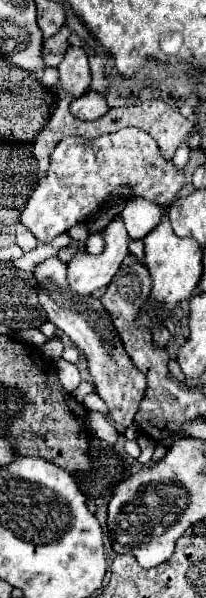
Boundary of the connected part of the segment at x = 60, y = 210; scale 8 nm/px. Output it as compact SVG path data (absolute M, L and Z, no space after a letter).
M124 128L124 130L118 130L116 134L104 134L94 140L68 136L54 148L48 174L46 174L46 178L40 180L38 188L30 194L26 208L20 216L20 222L30 228L30 232L38 238L38 242L48 242L48 240L56 238L58 234L64 234L68 228L76 226L78 222L86 222L86 220L94 218L102 210L102 206L106 206L110 202L108 194L116 186L126 186L126 184L134 188L136 196L154 200L168 208L174 202L174 196L178 194L178 190L184 186L184 176L178 168L174 168L172 162L168 162L160 156L156 140L140 128Z

